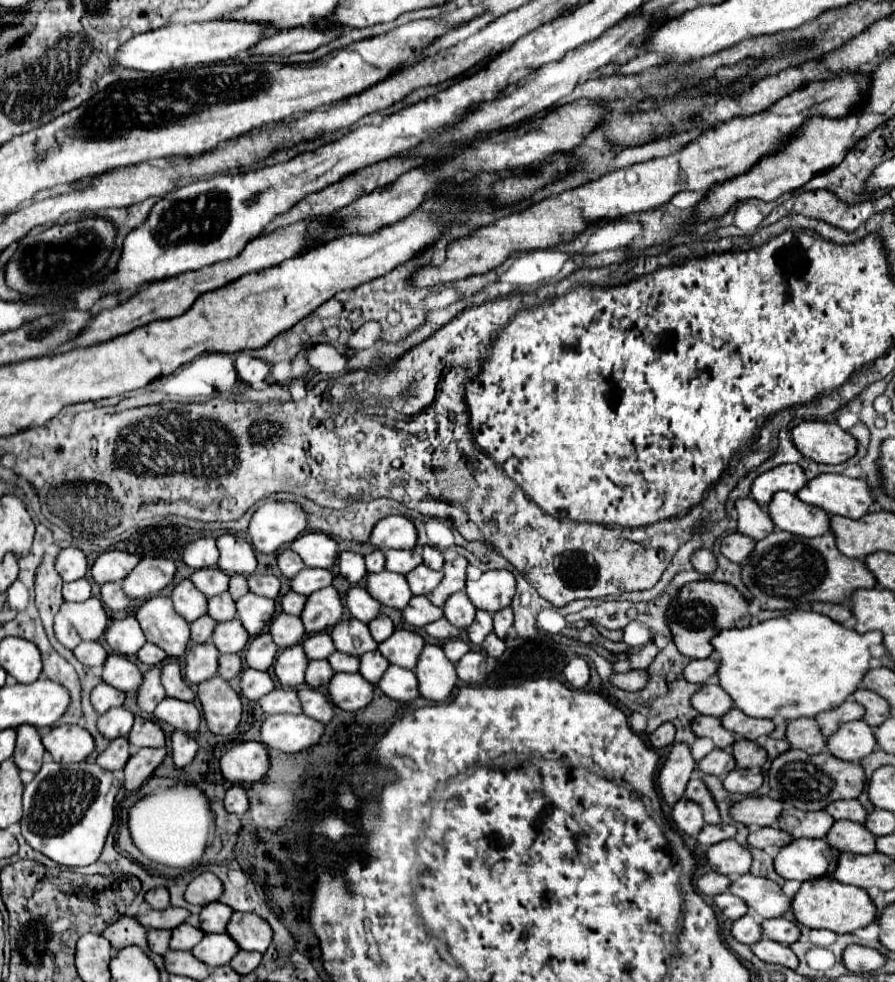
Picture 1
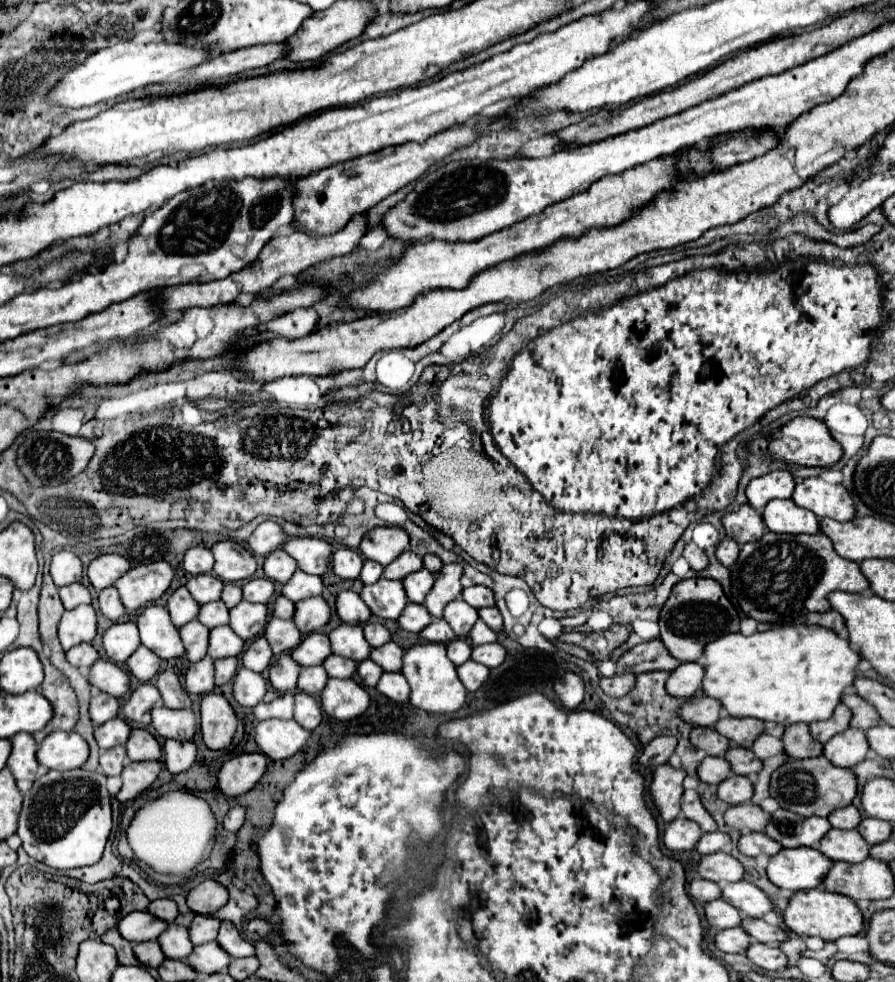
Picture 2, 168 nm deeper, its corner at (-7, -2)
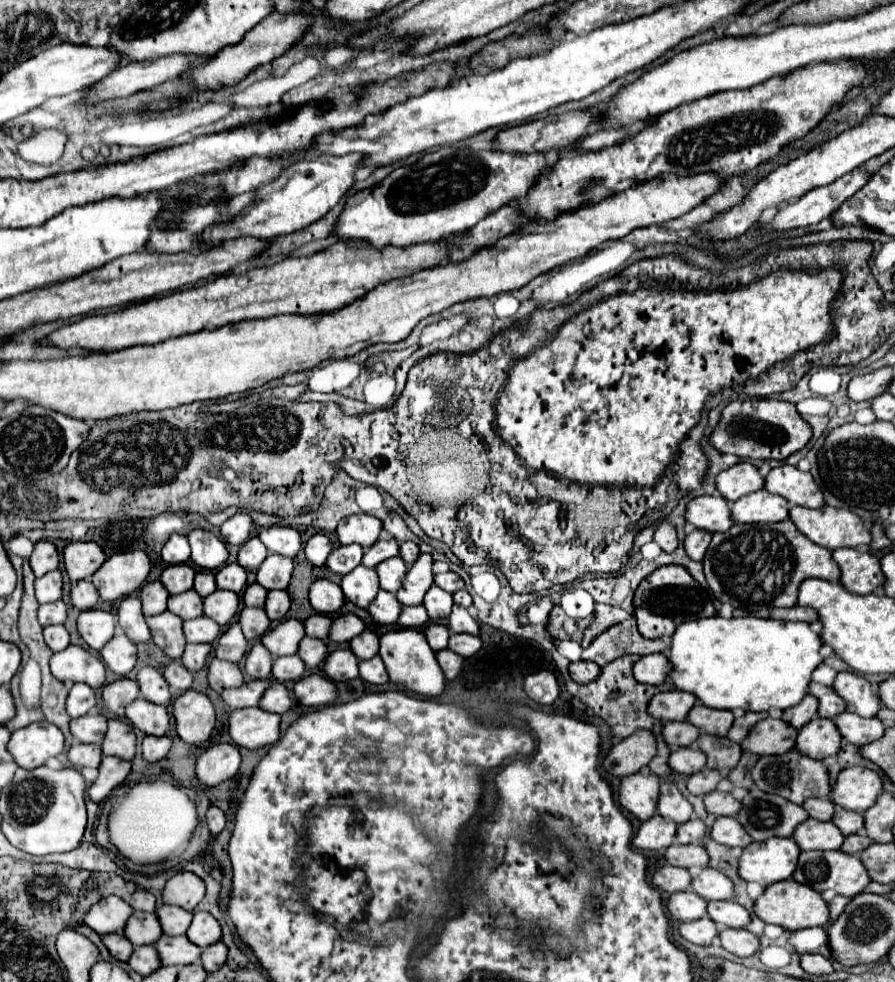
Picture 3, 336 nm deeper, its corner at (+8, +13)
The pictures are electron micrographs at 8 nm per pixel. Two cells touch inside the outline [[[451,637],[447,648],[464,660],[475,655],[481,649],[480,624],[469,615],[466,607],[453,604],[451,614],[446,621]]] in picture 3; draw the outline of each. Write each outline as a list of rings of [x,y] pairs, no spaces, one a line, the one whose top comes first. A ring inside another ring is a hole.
[[[453,604],[451,614],[446,621],[451,634],[468,633],[468,635],[480,635],[480,624],[469,615],[466,607]]]
[[[468,633],[451,634],[447,648],[457,653],[464,660],[475,655],[481,649],[481,638],[476,635],[468,635]]]

